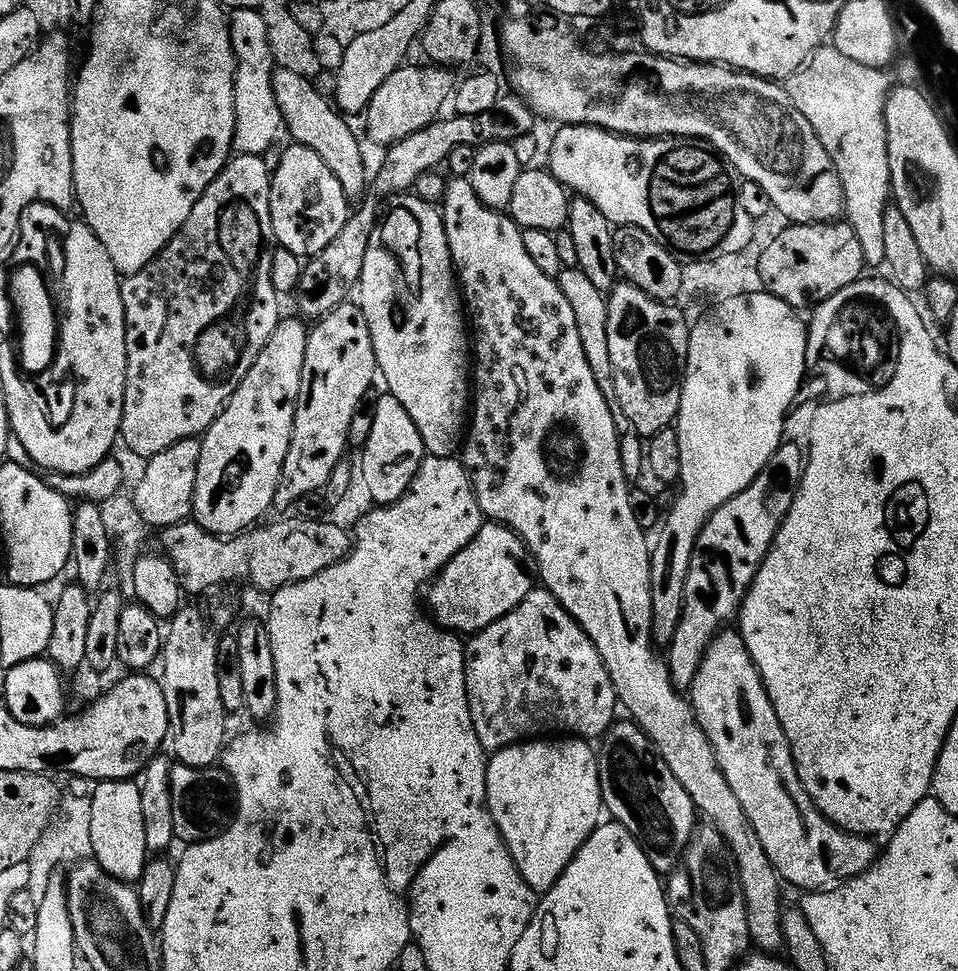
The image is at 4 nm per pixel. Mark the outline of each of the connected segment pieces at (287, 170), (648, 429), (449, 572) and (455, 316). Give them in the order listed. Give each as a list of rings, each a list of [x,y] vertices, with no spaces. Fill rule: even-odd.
[[[290,144],[273,169],[271,184],[271,226],[279,247],[290,250],[301,260],[317,256],[349,220],[352,208],[348,204],[350,198],[326,162],[309,147]]]
[[[627,282],[617,283],[607,297],[608,317],[606,333],[610,346],[610,364],[613,366],[614,386],[622,413],[629,419],[633,433],[641,438],[650,438],[663,428],[673,427],[680,409],[684,371],[688,365],[688,343],[690,342],[690,320],[687,320],[671,303],[655,300],[642,290]]]
[[[488,522],[427,585],[427,611],[431,619],[448,632],[475,634],[510,614],[514,606],[531,594],[533,587],[534,568],[528,547],[503,524]]]
[[[414,194],[397,195],[387,205],[386,211],[379,219],[379,224],[373,234],[370,235],[365,261],[362,262],[358,296],[359,292],[358,303],[361,310],[366,314],[366,322],[370,326],[370,338],[374,342],[376,367],[382,380],[384,376],[385,382],[388,383],[387,391],[394,398],[398,398],[398,402],[402,402],[402,406],[406,406],[406,414],[410,414],[410,418],[414,418],[414,426],[418,426],[418,434],[422,434],[422,442],[427,455],[437,456],[438,458],[455,457],[461,451],[461,433],[465,431],[466,417],[470,412],[470,332],[466,327],[466,312],[462,307],[461,293],[458,291],[456,270],[452,267],[450,246],[446,242],[444,217],[437,205],[422,202]]]

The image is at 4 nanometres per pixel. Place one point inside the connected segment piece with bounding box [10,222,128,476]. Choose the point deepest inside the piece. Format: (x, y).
(95, 324)

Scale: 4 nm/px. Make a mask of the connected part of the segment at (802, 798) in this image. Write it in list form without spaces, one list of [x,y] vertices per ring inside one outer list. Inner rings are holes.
[[[728,631],[717,632],[706,650],[690,689],[690,703],[696,711],[700,728],[716,751],[716,761],[726,782],[730,782],[730,790],[734,790],[738,802],[742,802],[742,810],[746,810],[746,818],[754,834],[758,834],[758,842],[762,842],[762,850],[766,850],[785,885],[793,884],[796,888],[804,888],[803,890],[827,890],[860,876],[876,863],[878,848],[876,852],[872,845],[875,843],[867,836],[854,836],[851,832],[844,832],[816,809],[810,794],[806,794],[798,778],[782,722],[778,722],[778,714],[770,702],[770,694],[762,682],[760,671],[750,658],[750,650],[746,650],[746,642],[739,631]]]

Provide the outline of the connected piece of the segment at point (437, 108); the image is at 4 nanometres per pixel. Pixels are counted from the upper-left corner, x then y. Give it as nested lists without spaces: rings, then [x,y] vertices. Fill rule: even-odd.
[[[402,66],[382,86],[378,86],[378,94],[368,104],[368,136],[376,144],[393,146],[400,140],[409,138],[416,131],[430,126],[441,119],[440,111],[449,103],[458,84],[457,73],[439,66],[428,68],[408,68]]]

